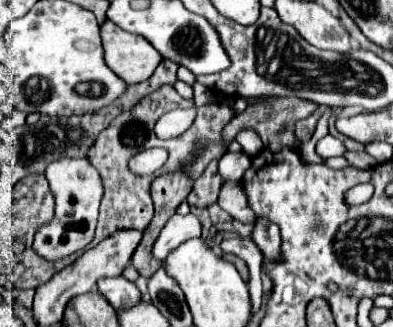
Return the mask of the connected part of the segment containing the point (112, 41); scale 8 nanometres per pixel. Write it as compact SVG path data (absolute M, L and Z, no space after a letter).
M111 20L101 24L101 40L107 66L127 84L149 80L149 76L163 60L143 36L125 32L119 26L111 24Z

